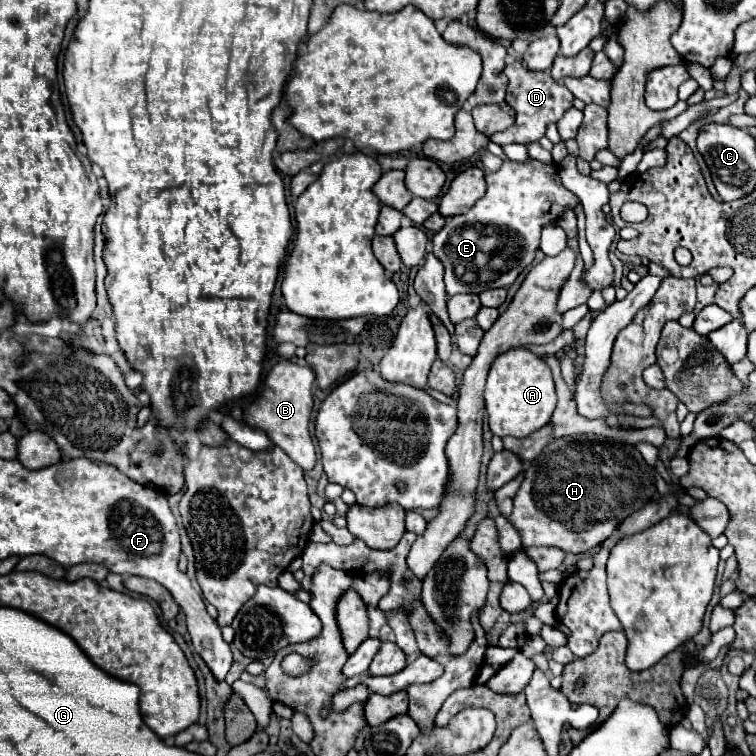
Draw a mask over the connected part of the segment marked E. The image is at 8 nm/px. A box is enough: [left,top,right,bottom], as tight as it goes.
[433,159,579,297]

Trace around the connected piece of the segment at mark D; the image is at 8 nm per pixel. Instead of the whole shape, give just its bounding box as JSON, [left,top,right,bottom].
[491,61,573,145]

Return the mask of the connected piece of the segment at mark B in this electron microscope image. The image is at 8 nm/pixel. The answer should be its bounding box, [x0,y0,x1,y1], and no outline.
[243,361,315,471]

